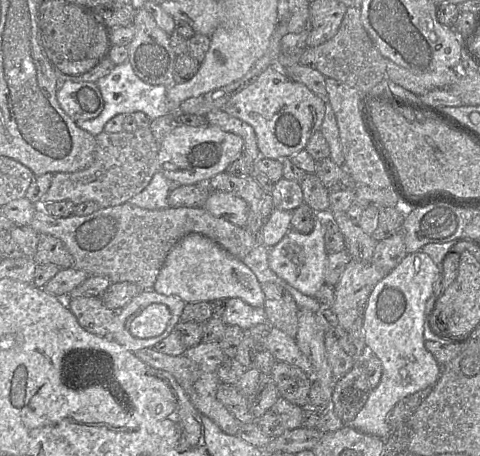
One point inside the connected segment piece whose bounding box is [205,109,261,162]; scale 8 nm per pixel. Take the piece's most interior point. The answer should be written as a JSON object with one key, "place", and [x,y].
{"place":[219,118]}

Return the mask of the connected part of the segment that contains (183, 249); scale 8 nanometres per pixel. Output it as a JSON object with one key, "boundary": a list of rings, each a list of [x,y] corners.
{"boundary":[[[191,232],[181,238],[165,258],[152,288],[159,294],[180,297],[185,303],[239,298],[255,308],[264,308],[265,297],[253,271],[218,243]]]}

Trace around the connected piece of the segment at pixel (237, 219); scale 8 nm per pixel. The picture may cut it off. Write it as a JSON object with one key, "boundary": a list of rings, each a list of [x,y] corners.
{"boundary":[[[212,190],[203,207],[212,215],[239,227],[244,227],[246,223],[248,205],[241,197],[232,193]]]}

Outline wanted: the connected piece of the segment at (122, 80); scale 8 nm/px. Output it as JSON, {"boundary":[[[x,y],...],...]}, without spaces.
{"boundary":[[[129,61],[115,65],[109,74],[97,80],[96,85],[104,100],[103,111],[93,119],[75,122],[79,128],[95,137],[103,131],[106,122],[117,114],[143,112],[151,121],[168,114],[168,88],[163,85],[150,85],[143,82],[133,71]]]}

